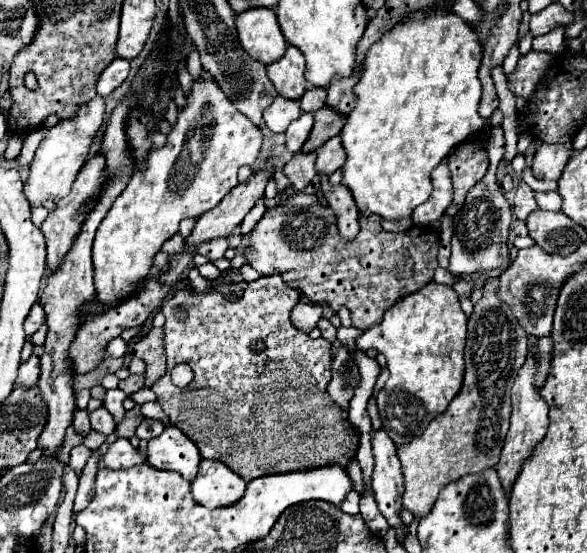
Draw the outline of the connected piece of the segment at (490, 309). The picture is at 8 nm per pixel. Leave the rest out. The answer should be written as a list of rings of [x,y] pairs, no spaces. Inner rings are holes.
[[[495,281],[483,291],[483,297],[475,303],[473,315],[469,317],[469,333],[467,333],[467,345],[465,345],[465,379],[459,395],[449,403],[447,411],[435,417],[423,435],[415,437],[415,441],[407,445],[397,447],[397,455],[401,461],[403,471],[403,495],[401,503],[403,509],[411,511],[415,519],[425,517],[439,491],[453,481],[459,481],[463,475],[473,475],[479,471],[485,471],[489,467],[495,467],[499,461],[499,453],[503,447],[503,437],[509,429],[509,415],[511,415],[511,385],[517,377],[519,365],[523,365],[523,357],[527,355],[527,333],[525,329],[515,321],[515,315],[499,297],[495,297]]]

